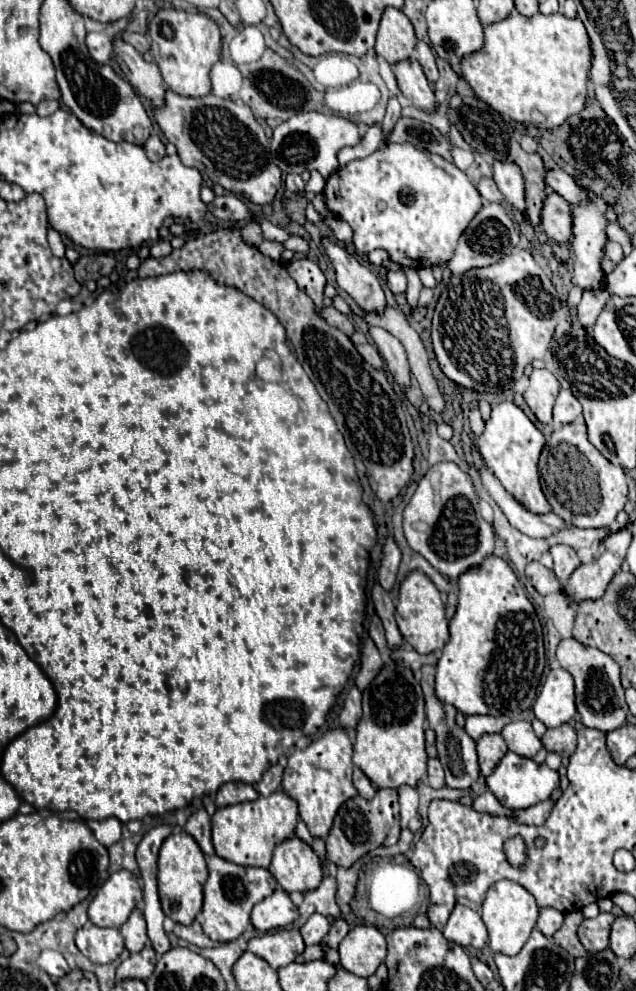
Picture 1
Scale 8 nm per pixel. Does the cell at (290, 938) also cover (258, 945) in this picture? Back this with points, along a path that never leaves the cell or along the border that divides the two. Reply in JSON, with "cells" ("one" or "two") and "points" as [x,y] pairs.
{"cells":"one","points":[[274,941]]}

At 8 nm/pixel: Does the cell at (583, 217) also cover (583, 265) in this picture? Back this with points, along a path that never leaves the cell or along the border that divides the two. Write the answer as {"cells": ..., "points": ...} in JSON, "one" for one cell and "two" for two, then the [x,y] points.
{"cells":"one","points":[[582,241]]}

